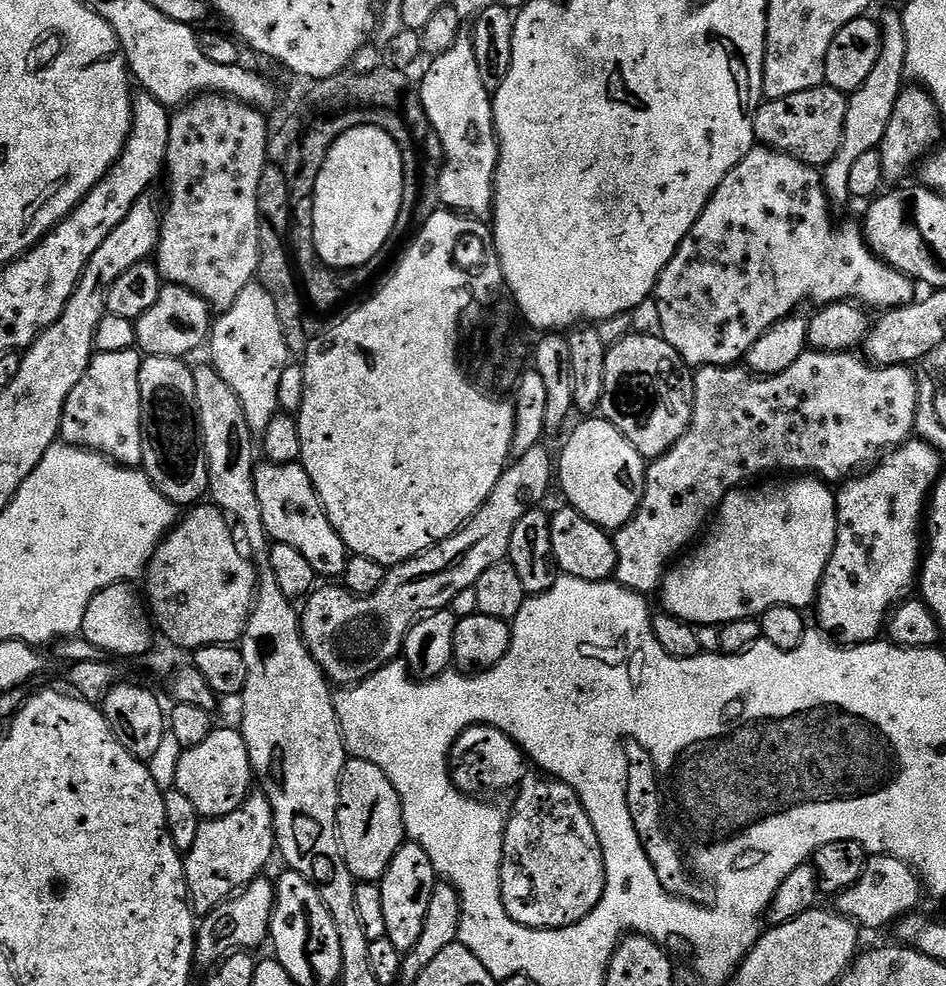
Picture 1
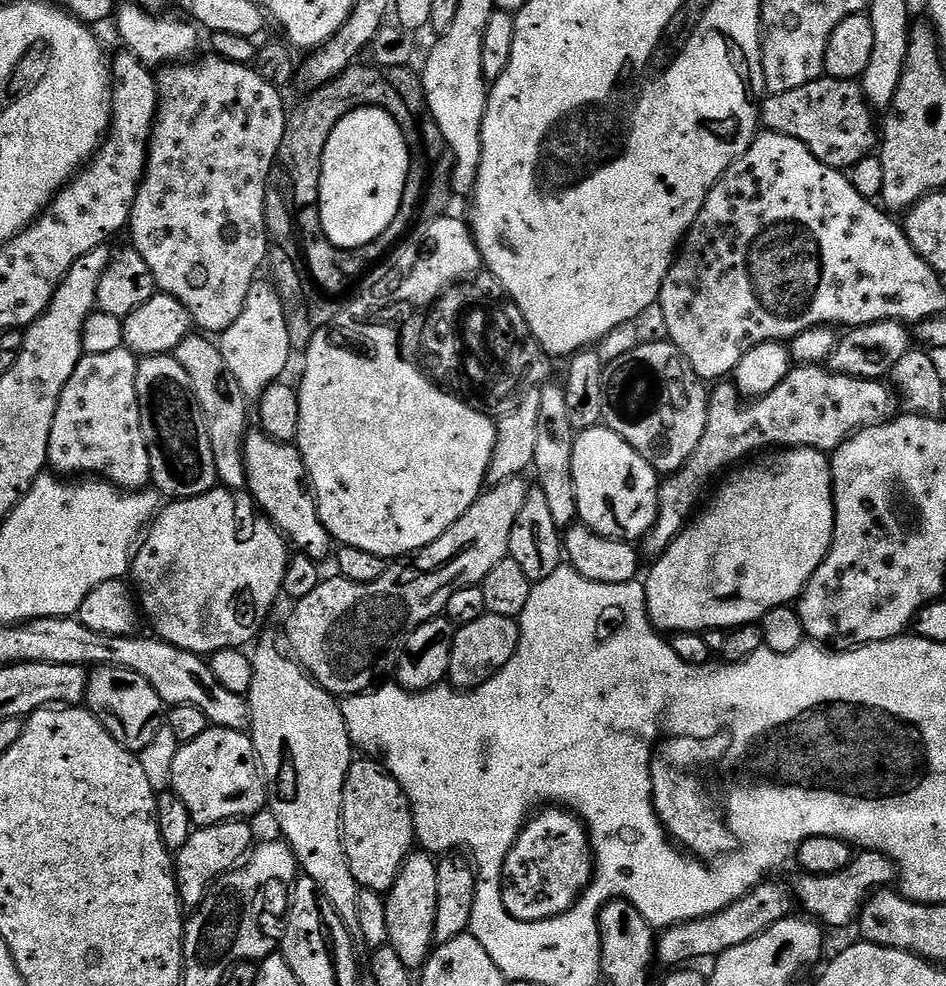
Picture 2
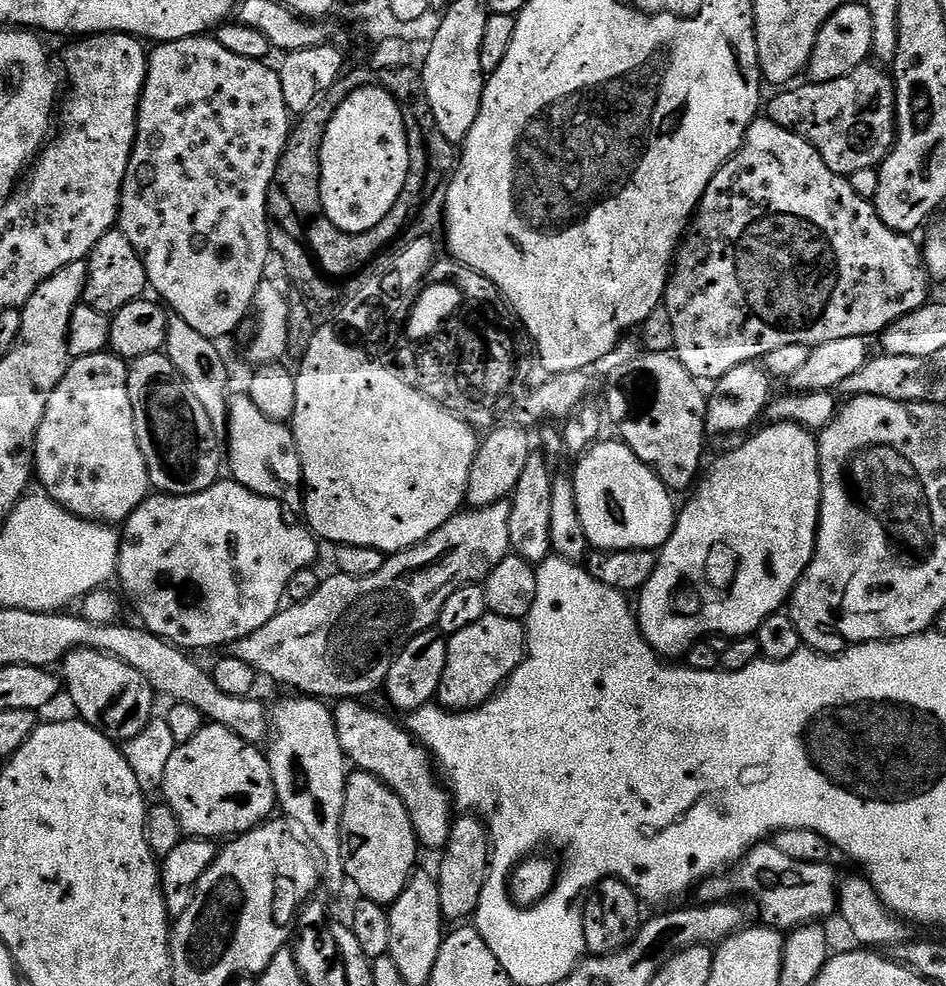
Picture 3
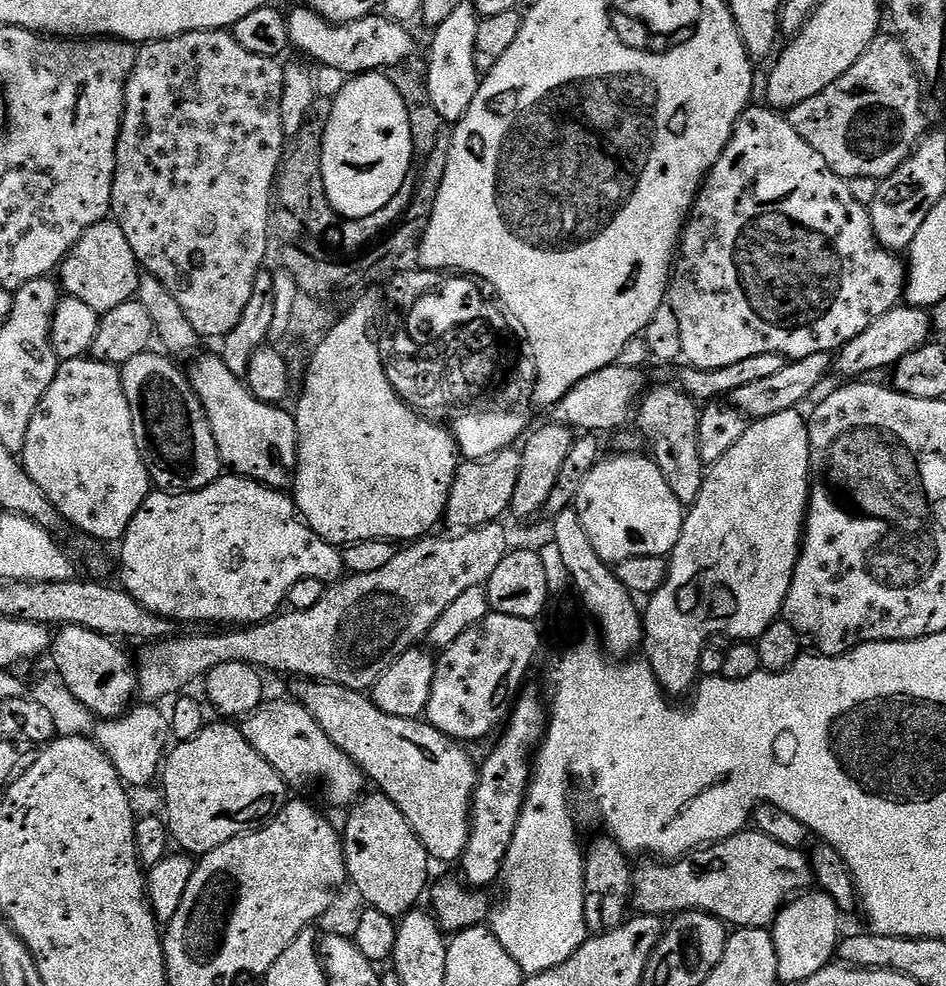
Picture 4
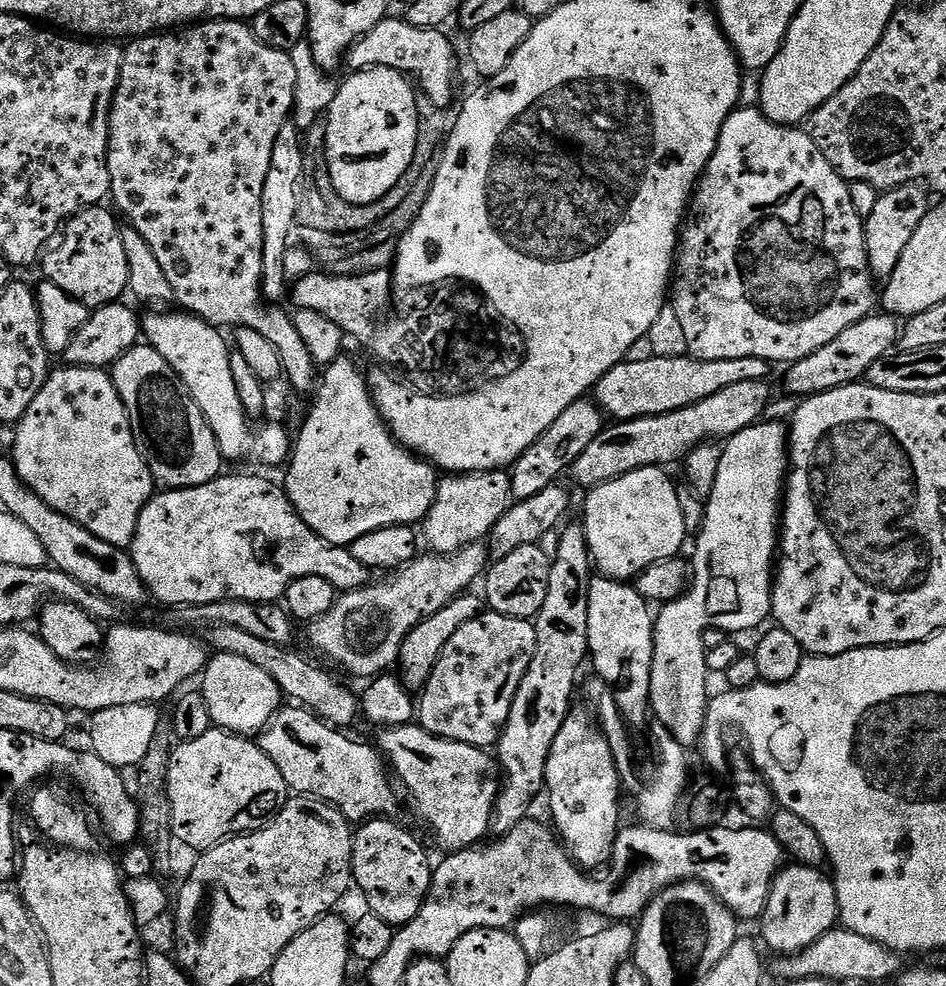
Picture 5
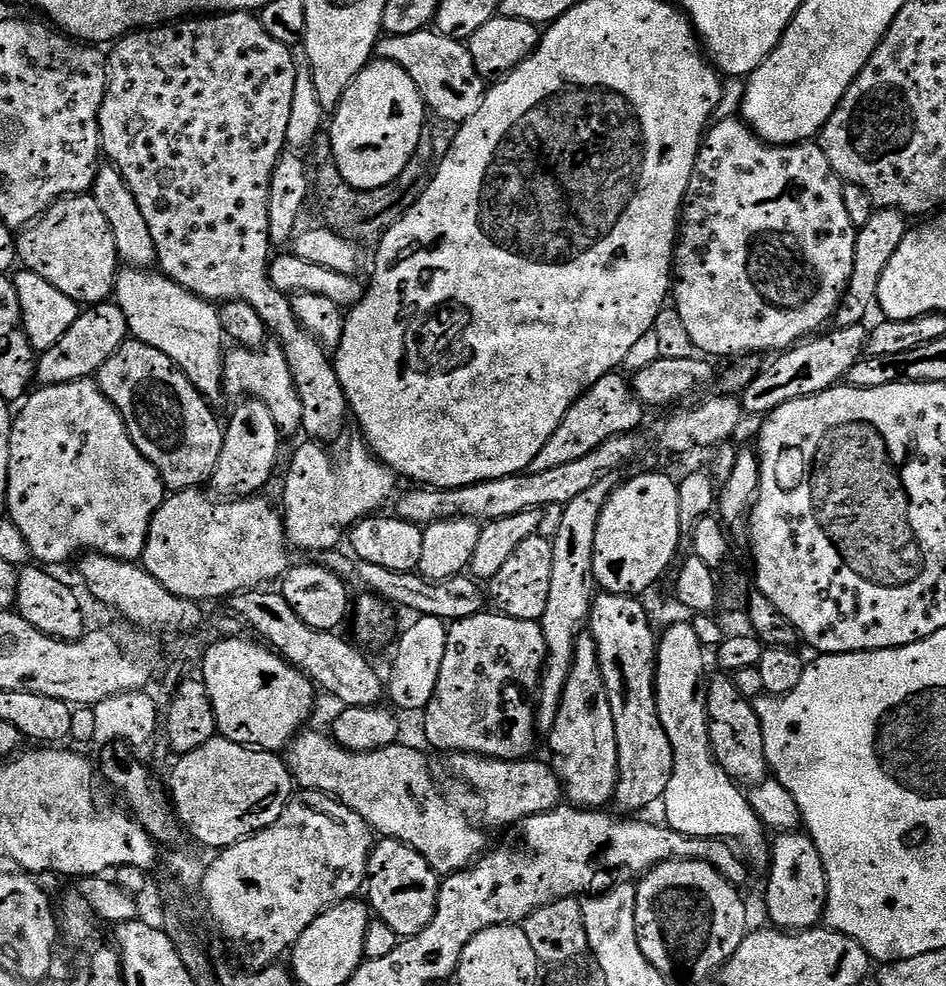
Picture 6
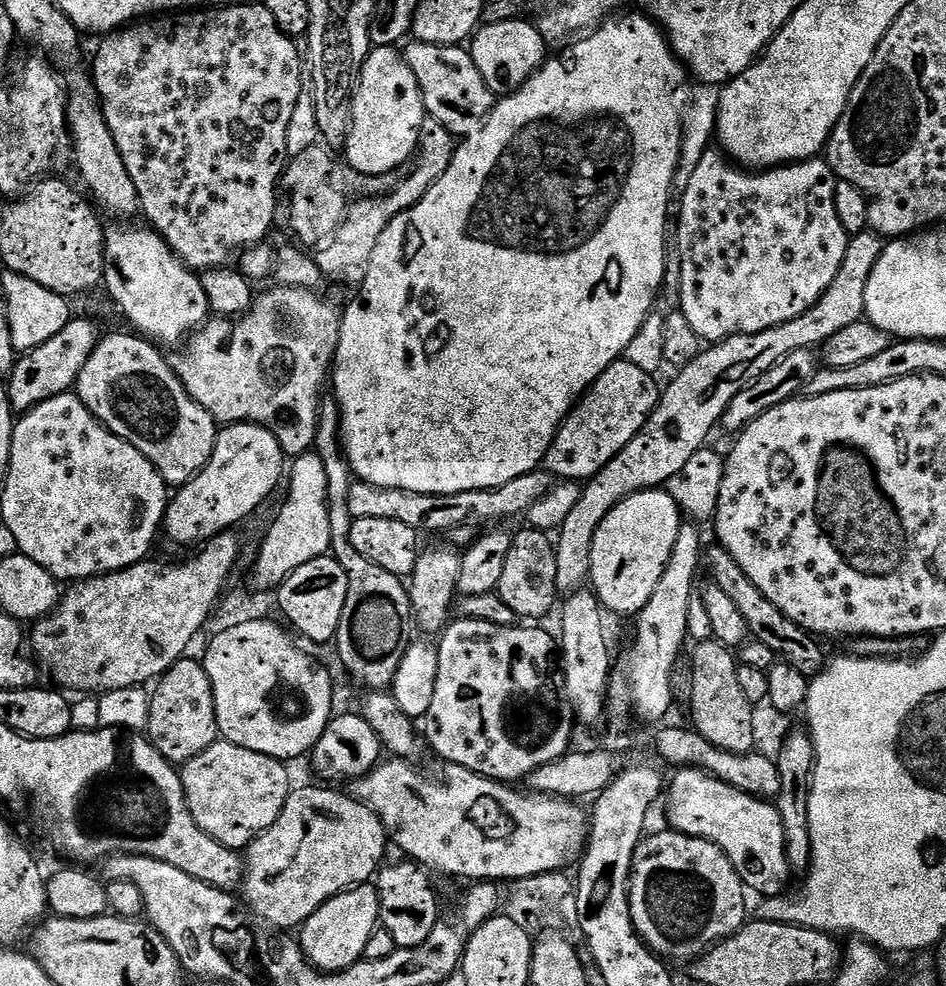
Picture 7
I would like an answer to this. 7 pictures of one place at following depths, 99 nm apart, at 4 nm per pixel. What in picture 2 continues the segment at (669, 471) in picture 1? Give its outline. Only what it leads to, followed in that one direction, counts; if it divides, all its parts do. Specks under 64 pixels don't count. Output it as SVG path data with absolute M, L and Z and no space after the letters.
M796 366L788 373L770 394L755 397L751 402L745 402L736 390L735 383L720 382L711 389L708 397L708 413L706 414L706 431L702 433L702 442L678 471L671 473L660 485L660 514L652 531L643 541L642 548L649 552L652 558L660 556L676 541L680 532L687 528L701 503L700 495L709 491L708 483L719 474L723 468L731 469L741 462L747 461L751 452L763 453L765 450L783 450L786 448L813 448L825 454L835 452L836 447L847 440L854 432L865 426L883 424L897 411L898 400L893 389L887 383L878 380L859 380L853 376L840 376L824 366Z

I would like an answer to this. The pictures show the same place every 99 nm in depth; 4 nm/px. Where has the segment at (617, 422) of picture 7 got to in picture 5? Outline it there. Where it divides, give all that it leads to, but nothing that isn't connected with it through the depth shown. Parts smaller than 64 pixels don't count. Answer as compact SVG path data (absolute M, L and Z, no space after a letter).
M585 398L574 402L574 406L569 406L556 419L554 426L550 426L550 430L546 430L546 434L542 434L542 438L538 438L538 442L534 442L534 446L530 446L530 450L526 450L526 454L519 456L512 465L510 475L513 501L534 498L546 487L557 483L561 479L559 476L563 472L565 475L571 469L578 454L582 454L582 450L586 450L586 446L590 446L590 442L598 438L598 434L605 426L604 412L601 411L600 405L591 399Z

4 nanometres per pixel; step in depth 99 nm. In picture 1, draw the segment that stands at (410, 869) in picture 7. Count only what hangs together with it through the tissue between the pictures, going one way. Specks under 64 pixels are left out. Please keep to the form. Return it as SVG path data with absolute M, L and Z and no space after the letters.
M350 758L344 764L340 775L336 835L340 837L340 853L344 855L352 879L357 882L381 880L394 854L406 843L400 795L374 762Z

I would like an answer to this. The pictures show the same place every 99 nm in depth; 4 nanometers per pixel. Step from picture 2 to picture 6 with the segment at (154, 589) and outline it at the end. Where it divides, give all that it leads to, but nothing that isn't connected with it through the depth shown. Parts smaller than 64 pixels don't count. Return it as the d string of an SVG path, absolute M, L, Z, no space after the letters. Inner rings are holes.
M200 490L178 492L169 495L150 522L146 546L142 557L142 567L152 575L170 594L197 602L208 598L231 598L238 592L256 590L268 586L271 580L279 581L290 567L288 552L290 545L284 534L284 518L272 509L263 495L247 498L228 498L224 504L212 508L210 501ZM340 551L319 553L319 563L349 585L361 584L364 587L361 589L367 590L371 595L383 597L397 609L409 608L416 616L433 616L445 622L470 618L485 611L484 596L480 593L481 585L471 575L461 574L433 582L420 575L419 571L385 570L382 566L373 566L371 562L355 559L347 551Z

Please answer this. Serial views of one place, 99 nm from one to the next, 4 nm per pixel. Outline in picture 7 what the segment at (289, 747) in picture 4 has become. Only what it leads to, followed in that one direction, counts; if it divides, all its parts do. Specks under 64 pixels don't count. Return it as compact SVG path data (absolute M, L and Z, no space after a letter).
M399 758L385 759L359 780L351 781L350 794L372 809L382 822L389 841L393 845L397 844L408 855L405 857L409 861L423 866L429 873L441 872L444 876L468 880L464 882L513 882L536 876L542 869L549 872L561 871L572 852L581 851L582 837L586 832L586 812L579 808L579 803L570 800L560 800L557 803L557 808L552 812L552 821L548 824L552 831L552 852L544 852L540 843L544 840L545 797L529 794L527 791L515 792L512 789L515 787L479 776L474 770L466 770L466 766L445 763L440 772L440 780L436 776L419 772L416 767L415 763Z

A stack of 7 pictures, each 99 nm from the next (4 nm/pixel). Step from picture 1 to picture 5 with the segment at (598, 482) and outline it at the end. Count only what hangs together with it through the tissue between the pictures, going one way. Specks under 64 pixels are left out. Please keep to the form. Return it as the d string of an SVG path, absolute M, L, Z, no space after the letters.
M663 467L658 468L639 468L634 470L630 474L626 474L622 478L614 478L610 482L606 482L602 486L591 489L587 493L588 496L584 500L584 517L582 517L582 523L584 526L584 533L588 539L588 552L592 555L592 563L594 565L595 571L601 576L609 576L612 580L623 580L625 582L635 581L636 577L640 573L645 572L650 566L654 566L658 562L663 560L669 560L675 556L680 556L682 550L680 547L683 546L684 540L688 536L686 526L683 525L683 512L679 506L680 493L678 491L677 485L672 485L672 480L667 476L665 469Z

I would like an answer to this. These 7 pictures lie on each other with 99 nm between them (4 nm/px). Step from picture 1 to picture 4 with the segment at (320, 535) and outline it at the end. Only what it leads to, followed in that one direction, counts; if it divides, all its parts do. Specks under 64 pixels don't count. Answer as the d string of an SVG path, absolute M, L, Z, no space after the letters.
M219 355L204 356L190 371L192 389L206 410L221 465L237 476L247 476L269 488L293 487L298 462L296 417L287 407L255 400L241 377L230 374Z

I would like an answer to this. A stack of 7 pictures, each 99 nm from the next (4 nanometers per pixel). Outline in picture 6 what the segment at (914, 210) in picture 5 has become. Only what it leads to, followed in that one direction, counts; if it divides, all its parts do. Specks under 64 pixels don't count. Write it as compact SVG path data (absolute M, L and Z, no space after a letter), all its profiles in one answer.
M882 208L873 211L870 222L866 222L866 226L857 231L854 246L854 274L850 274L850 282L847 290L844 291L844 299L834 317L839 327L864 324L872 308L874 312L877 307L878 282L882 282L882 270L886 270L890 258L894 258L894 250L898 250L898 245L901 244L909 227L909 221L904 213L897 212L895 208Z

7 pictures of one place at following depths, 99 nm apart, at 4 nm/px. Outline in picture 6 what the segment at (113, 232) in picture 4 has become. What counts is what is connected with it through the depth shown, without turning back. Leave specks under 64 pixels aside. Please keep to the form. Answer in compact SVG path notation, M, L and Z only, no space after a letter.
M90 194L55 200L34 223L16 236L16 255L27 271L46 278L50 286L62 290L62 294L75 304L102 304L116 291L120 255L114 246L110 222L106 222L102 209Z

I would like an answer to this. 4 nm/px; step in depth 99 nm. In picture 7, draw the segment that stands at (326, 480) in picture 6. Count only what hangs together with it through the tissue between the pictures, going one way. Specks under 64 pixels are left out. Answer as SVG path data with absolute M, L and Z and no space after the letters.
M314 454L295 457L290 464L290 479L287 484L288 492L286 491L284 496L282 512L270 528L258 556L256 568L250 573L251 579L256 579L257 589L279 589L284 580L294 574L294 570L298 570L298 566L306 566L306 562L325 555L332 546L328 487L322 458Z

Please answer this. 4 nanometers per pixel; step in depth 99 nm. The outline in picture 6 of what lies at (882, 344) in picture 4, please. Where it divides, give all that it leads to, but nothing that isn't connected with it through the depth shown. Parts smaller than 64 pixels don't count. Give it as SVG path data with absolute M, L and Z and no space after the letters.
M864 324L845 328L836 326L833 329L833 332L825 331L779 353L773 364L765 363L742 393L745 413L765 415L786 402L816 396L828 388L837 387L847 377L850 366L862 359L869 329Z

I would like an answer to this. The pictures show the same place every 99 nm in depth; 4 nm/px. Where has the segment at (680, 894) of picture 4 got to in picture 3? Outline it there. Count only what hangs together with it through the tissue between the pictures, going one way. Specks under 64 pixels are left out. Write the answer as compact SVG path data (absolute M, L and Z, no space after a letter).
M761 842L759 844L755 844L751 850L746 853L741 860L737 860L735 864L731 865L723 874L717 874L715 876L709 876L707 880L703 881L699 885L698 893L700 892L700 898L698 898L700 904L716 904L719 900L727 900L732 897L736 898L748 898L744 896L752 896L751 903L754 905L756 903L756 908L760 911L760 916L765 925L769 928L774 928L779 930L781 933L787 934L792 931L794 928L800 928L803 924L811 924L813 922L824 922L827 921L827 916L837 911L838 908L838 875L836 876L836 872L832 869L833 865L831 863L826 864L815 864L814 862L798 862L794 858L789 858L787 854L782 854L782 850L778 850L775 846L775 843L772 842Z

